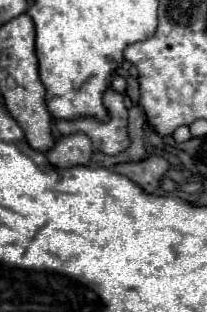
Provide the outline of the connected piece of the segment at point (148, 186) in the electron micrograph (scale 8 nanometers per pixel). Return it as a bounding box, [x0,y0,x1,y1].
[114,156,168,194]

